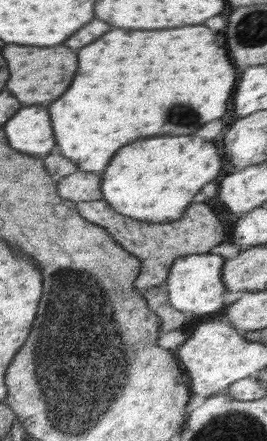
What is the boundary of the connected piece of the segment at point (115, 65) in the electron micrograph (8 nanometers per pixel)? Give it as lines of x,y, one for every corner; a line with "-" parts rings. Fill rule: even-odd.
183,26
183,28
173,28
173,30
111,30
107,34
103,34
99,40
95,40
93,44
81,48
79,52
79,68
77,68
77,76
73,80
73,84
69,86
69,90
65,92
65,96
61,96
57,102
51,104
49,114
53,120
53,132
57,138
57,146
61,148
61,154
77,165
79,171
89,173
103,172
113,154
117,150
121,150
123,146
145,138
145,136
163,136
163,134
193,134
197,132
203,124
221,118
227,112
227,102
235,92
235,84
237,84
237,70
235,66
231,66
231,60
227,56
227,48
225,48
225,34
223,32
213,32
207,26

